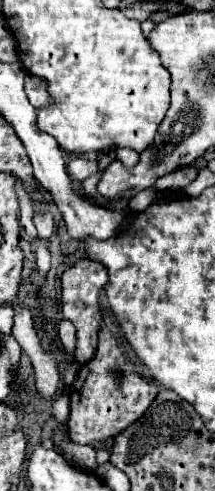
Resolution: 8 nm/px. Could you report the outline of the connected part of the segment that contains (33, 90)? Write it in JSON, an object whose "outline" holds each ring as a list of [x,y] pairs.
{"outline":[[[28,74],[26,76],[26,82],[24,82],[24,90],[30,103],[36,109],[48,106],[52,102],[46,82],[42,78],[38,78],[38,76]]]}

